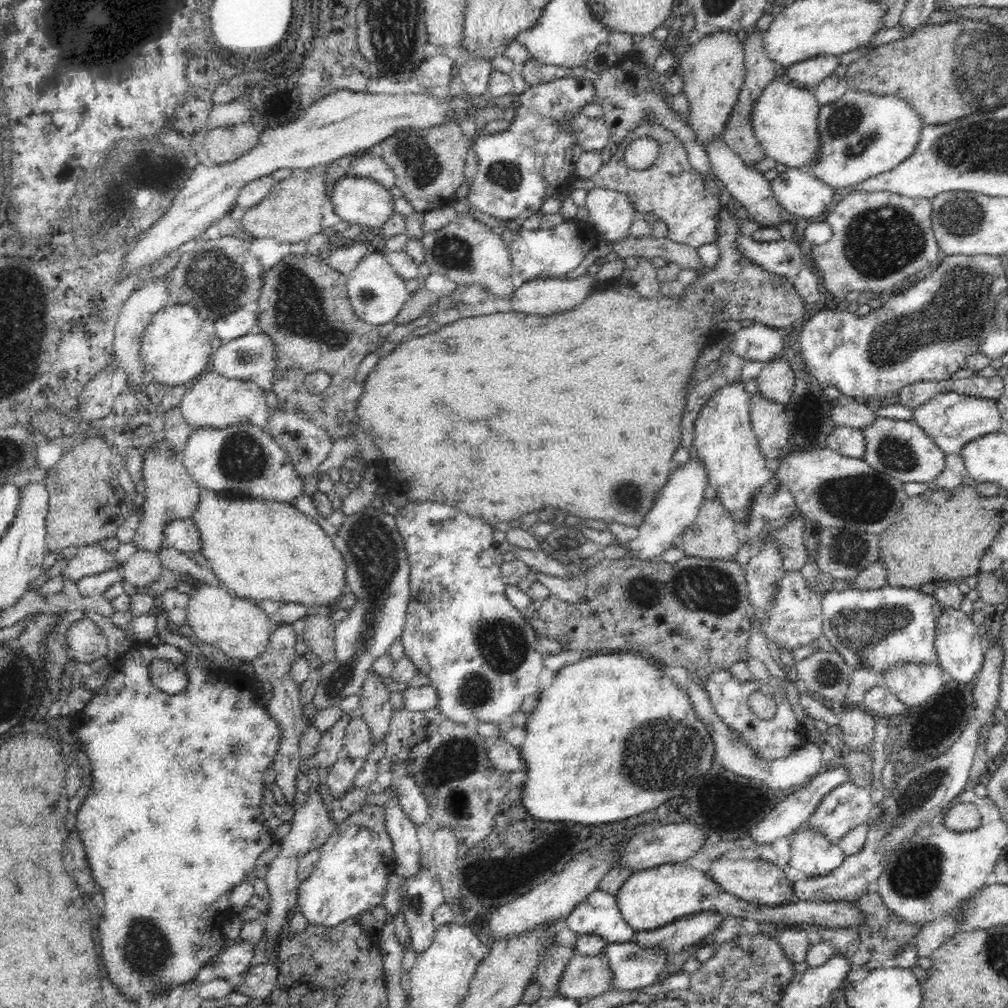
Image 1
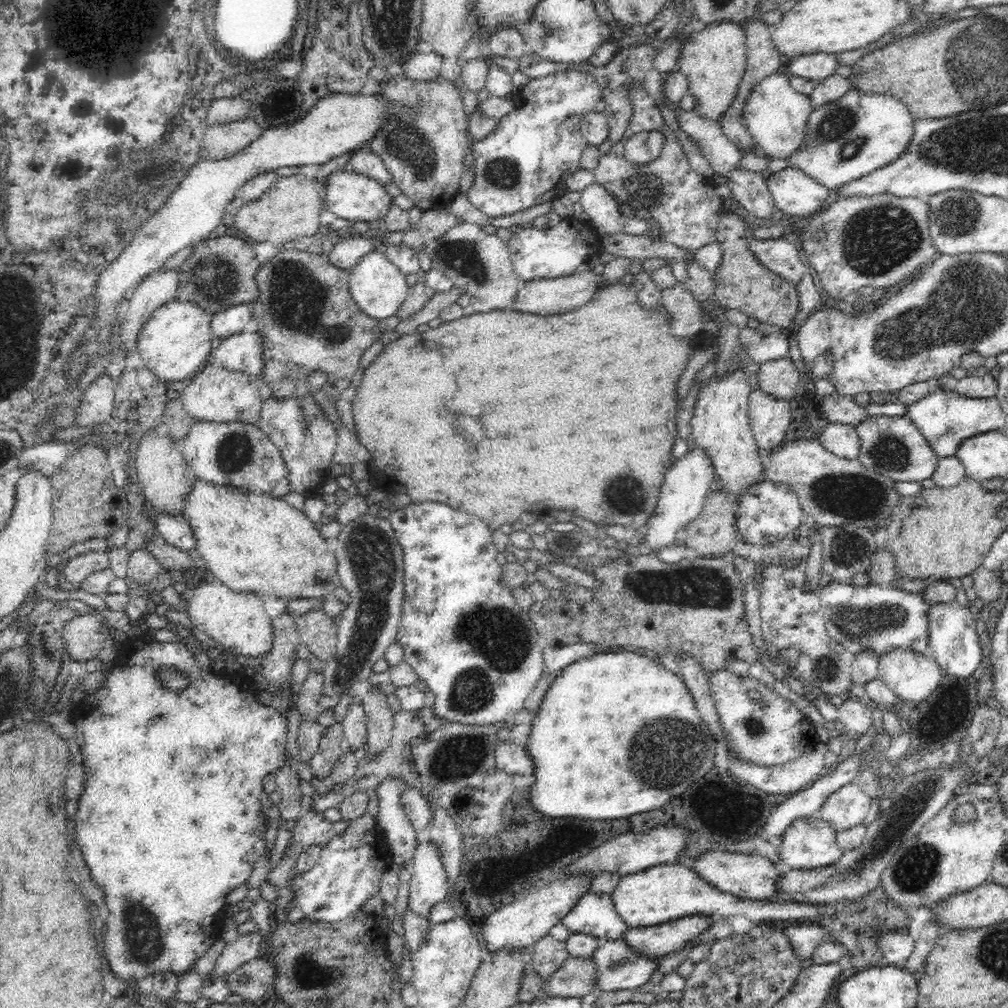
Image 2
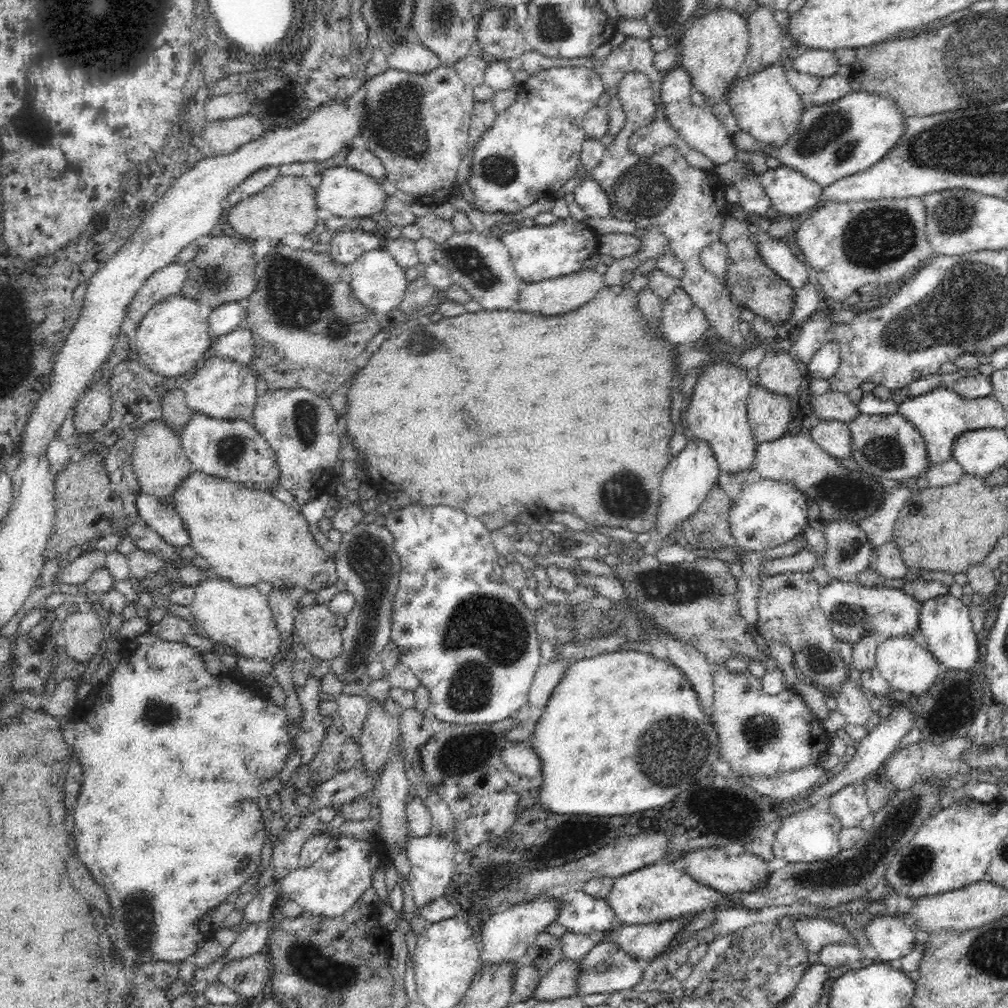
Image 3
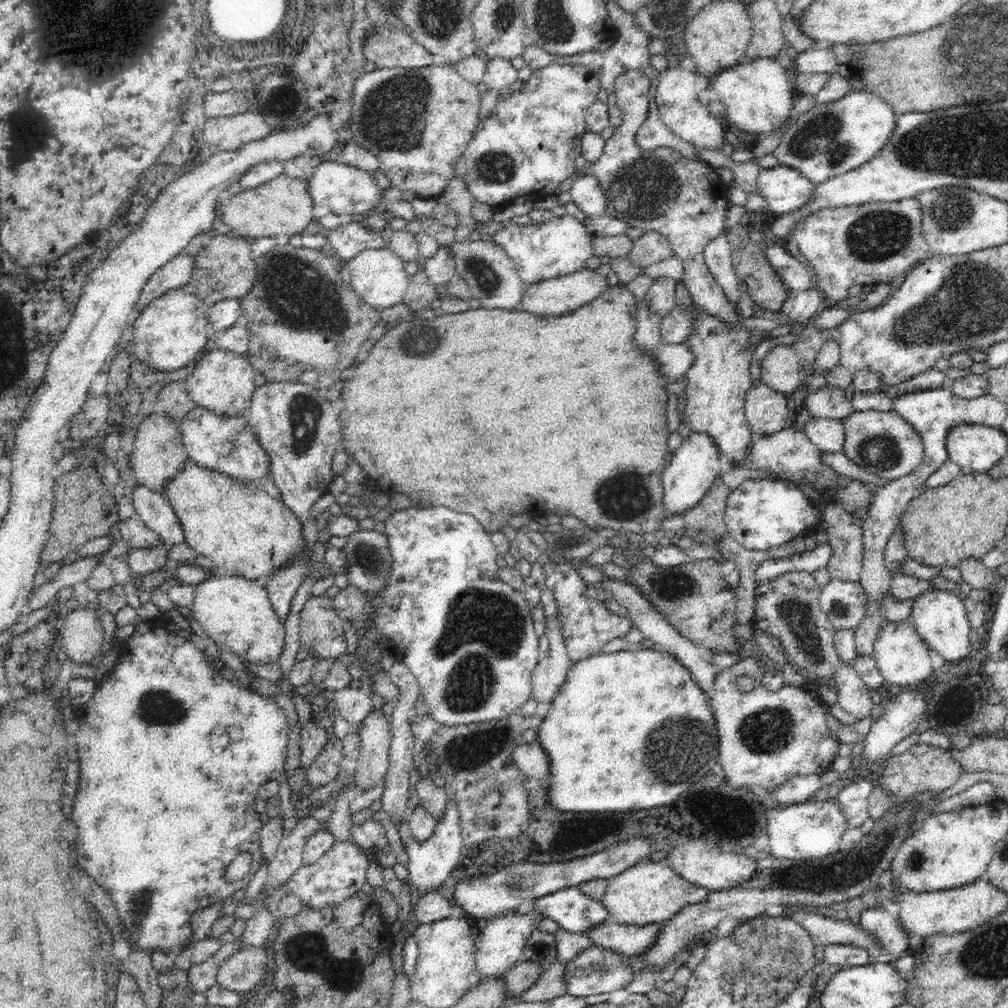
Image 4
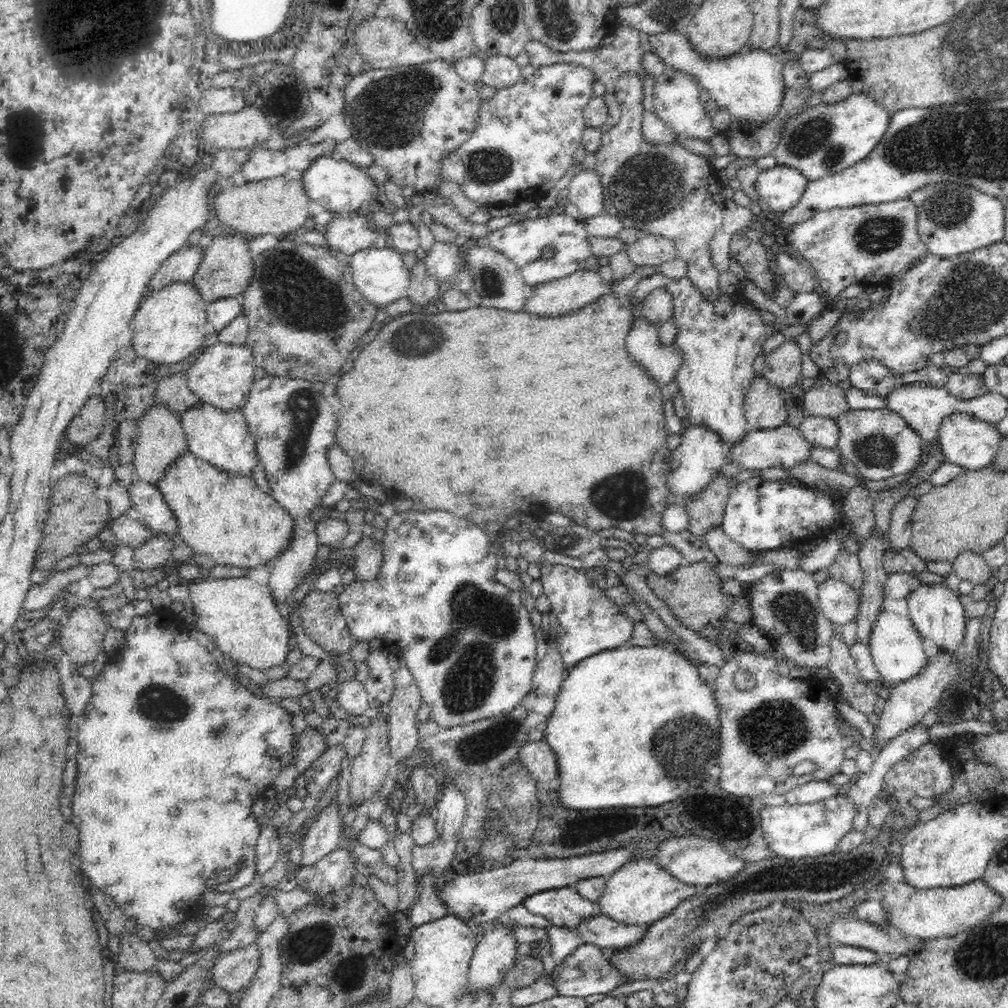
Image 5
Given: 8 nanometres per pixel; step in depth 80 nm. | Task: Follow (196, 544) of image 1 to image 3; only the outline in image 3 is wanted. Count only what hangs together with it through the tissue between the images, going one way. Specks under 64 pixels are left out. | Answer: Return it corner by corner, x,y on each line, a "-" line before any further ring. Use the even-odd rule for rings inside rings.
140,490
136,498
136,507
142,523
156,531
168,544
175,547
189,544
188,530
173,506
167,506
156,496
149,496

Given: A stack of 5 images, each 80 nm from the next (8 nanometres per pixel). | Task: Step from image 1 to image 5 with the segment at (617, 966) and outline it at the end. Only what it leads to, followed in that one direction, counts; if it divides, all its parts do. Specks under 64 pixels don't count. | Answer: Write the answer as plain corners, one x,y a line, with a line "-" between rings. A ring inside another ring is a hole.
582,943
577,946
576,950
571,952
562,963
553,964
549,970
552,974
552,981
554,981
554,989
558,991
558,995
580,999
595,994
607,995
626,981
624,976
614,969
606,951
590,943

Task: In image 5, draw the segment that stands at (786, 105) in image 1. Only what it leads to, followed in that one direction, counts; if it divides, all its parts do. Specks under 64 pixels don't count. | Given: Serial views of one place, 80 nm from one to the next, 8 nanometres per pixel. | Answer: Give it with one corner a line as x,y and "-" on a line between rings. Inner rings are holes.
678,30
664,32
664,34
654,34
647,37
649,46
652,46
653,54
660,57
668,67
682,70
682,72
694,77
698,85
708,91
710,98
715,100
721,108
726,108
732,119
742,119
750,123
764,124
774,115
777,115
780,103
782,102
786,87
784,87
783,63
781,58
765,52
764,50
750,50
746,53
745,48
741,53
734,54
726,59
705,58
688,40
687,36

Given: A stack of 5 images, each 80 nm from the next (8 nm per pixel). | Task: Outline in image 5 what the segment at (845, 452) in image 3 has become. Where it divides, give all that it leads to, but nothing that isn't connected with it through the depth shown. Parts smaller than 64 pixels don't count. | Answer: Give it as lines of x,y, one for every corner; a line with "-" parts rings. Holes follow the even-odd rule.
805,415
799,425
802,436
814,447
836,449
839,432
837,419

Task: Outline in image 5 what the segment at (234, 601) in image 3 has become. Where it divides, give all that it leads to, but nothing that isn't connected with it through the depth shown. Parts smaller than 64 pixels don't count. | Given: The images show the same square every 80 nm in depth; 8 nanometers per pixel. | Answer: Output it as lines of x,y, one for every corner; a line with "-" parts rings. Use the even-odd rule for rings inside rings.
248,577
206,578
188,585
191,602
186,617
195,629
214,641
226,658
261,671
285,666
292,627
278,610
268,585
258,585

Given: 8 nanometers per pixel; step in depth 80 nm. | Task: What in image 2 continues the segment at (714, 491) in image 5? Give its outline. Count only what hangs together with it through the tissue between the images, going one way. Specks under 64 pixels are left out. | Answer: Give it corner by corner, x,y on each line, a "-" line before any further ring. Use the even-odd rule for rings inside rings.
711,491
706,498
702,512
684,528
684,532
680,536
684,546
694,549
698,557
728,556
738,538
735,518
736,508
737,504
730,502
725,492

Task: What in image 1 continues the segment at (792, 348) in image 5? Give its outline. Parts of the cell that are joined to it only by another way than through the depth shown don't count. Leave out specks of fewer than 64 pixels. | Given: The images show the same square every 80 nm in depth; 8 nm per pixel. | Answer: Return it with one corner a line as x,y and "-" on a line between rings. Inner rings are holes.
782,357
763,363
755,380
762,397
787,405
794,392
794,378
794,370

